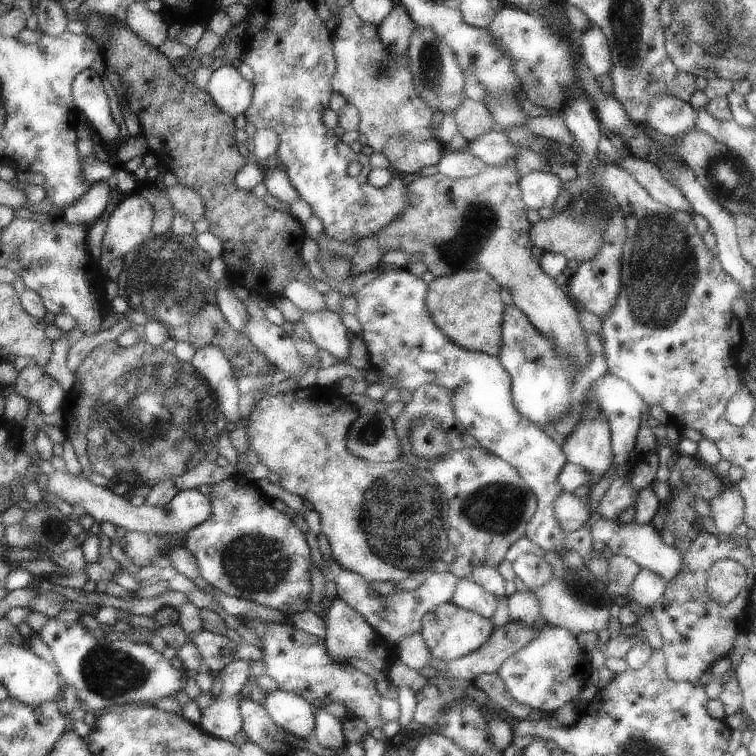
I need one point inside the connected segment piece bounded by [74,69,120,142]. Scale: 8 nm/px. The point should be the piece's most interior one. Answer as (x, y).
(92, 102)

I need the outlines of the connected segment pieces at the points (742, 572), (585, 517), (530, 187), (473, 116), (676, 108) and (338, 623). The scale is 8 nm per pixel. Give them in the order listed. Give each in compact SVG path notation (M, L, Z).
M718 560L708 580L709 596L718 604L732 603L749 585L751 573L735 560Z
M563 491L556 501L556 516L566 534L582 528L589 522L592 505L573 493Z
M532 172L521 178L522 197L530 210L553 208L564 183L552 172Z
M466 98L454 116L456 116L458 131L467 142L477 140L478 136L493 129L494 126L493 113L482 101Z
M658 94L654 96L647 124L668 138L682 138L684 134L694 130L696 111L689 102L668 94Z
M336 596L332 599L331 606L326 608L321 615L324 624L326 624L324 642L331 655L334 656L334 660L338 660L340 664L350 664L350 666L353 666L354 662L368 662L380 671L387 671L386 652L388 652L388 648L382 646L380 652L370 652L376 646L378 636L376 636L376 630L373 626L366 621L366 618L356 608Z

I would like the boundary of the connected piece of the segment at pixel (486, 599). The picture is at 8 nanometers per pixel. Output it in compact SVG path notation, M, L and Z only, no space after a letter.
M459 578L456 582L456 590L452 594L452 603L461 608L481 613L482 616L494 616L497 610L499 598L490 592L486 592L480 584L476 584L470 578Z

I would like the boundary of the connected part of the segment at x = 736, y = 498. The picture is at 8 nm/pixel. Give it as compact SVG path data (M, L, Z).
M728 483L725 490L715 498L710 498L710 518L718 536L728 537L745 519L745 503L740 490Z

